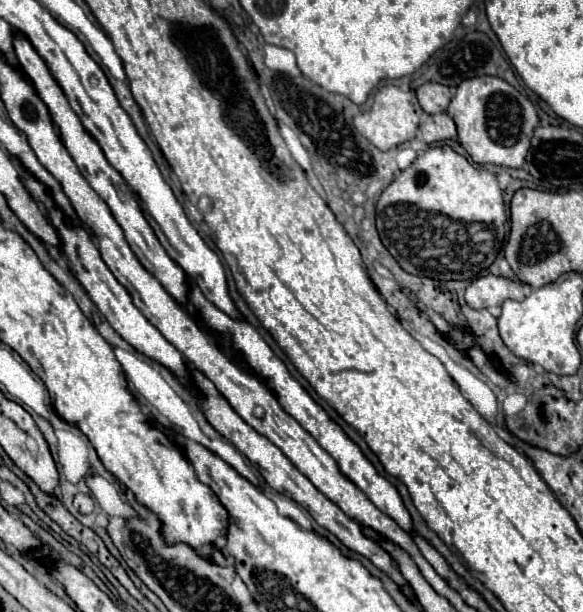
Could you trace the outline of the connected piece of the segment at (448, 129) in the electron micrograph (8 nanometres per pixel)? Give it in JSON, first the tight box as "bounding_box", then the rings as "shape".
{"bounding_box":[418,112,456,144],"shape":[[[446,112],[424,116],[418,128],[418,138],[426,144],[440,140],[456,140],[456,124]]]}

